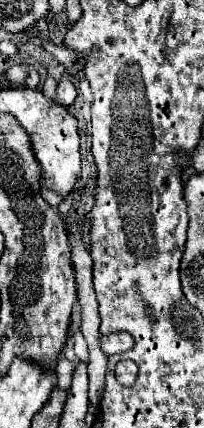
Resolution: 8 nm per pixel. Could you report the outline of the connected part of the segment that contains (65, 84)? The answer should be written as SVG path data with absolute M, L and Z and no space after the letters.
M66 70L62 74L62 79L57 85L56 89L56 102L64 106L73 104L77 97L77 91L73 83L69 80L70 73Z

